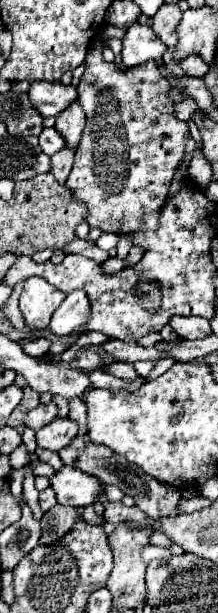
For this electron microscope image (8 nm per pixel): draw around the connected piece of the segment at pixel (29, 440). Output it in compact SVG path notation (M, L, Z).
M24 429L24 433L22 433L22 441L24 441L24 445L26 445L26 449L28 449L28 463L24 465L24 469L28 469L28 465L30 465L30 461L32 461L32 457L34 457L34 451L36 451L36 437L34 437L34 429Z

